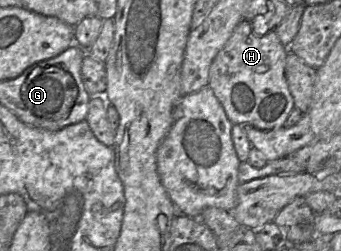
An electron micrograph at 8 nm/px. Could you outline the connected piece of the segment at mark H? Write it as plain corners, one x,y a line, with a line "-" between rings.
247,21
236,26
210,66
208,85
232,124
251,125
260,130
284,127
295,108
285,75
287,55
288,49
275,31
258,36

